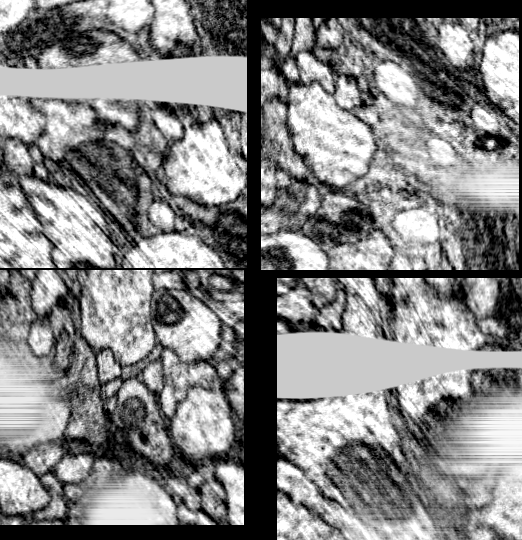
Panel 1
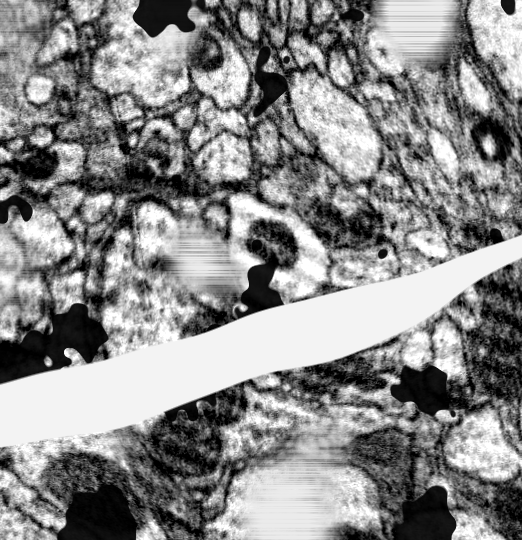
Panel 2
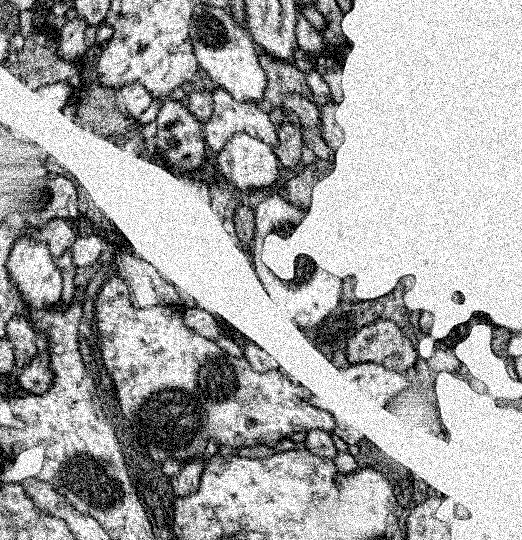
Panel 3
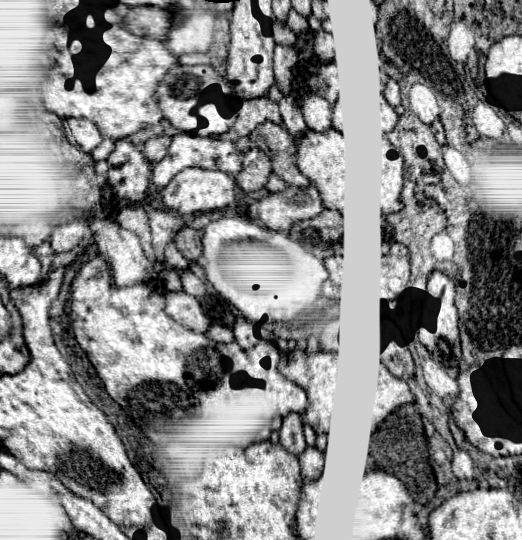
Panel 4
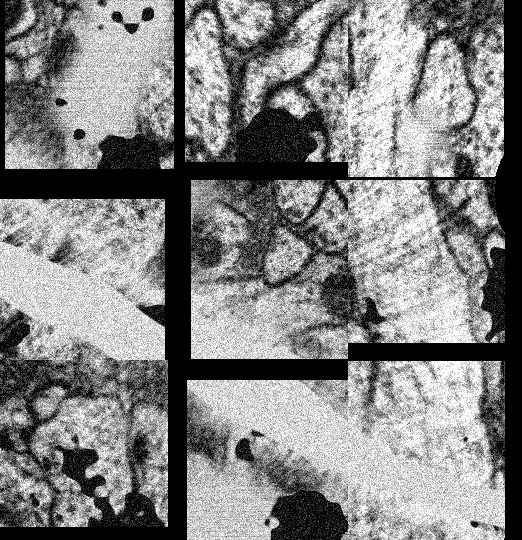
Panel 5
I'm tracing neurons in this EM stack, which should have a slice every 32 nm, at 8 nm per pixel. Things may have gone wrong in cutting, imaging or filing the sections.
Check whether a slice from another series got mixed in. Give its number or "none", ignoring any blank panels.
5

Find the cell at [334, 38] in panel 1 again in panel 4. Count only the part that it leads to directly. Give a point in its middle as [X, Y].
[326, 47]

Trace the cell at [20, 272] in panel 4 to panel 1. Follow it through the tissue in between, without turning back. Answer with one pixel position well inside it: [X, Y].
[19, 492]

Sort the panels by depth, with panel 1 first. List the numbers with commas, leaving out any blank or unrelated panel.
1, 2, 3, 4

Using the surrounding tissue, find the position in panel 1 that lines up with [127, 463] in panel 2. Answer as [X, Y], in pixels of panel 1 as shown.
[400, 452]

